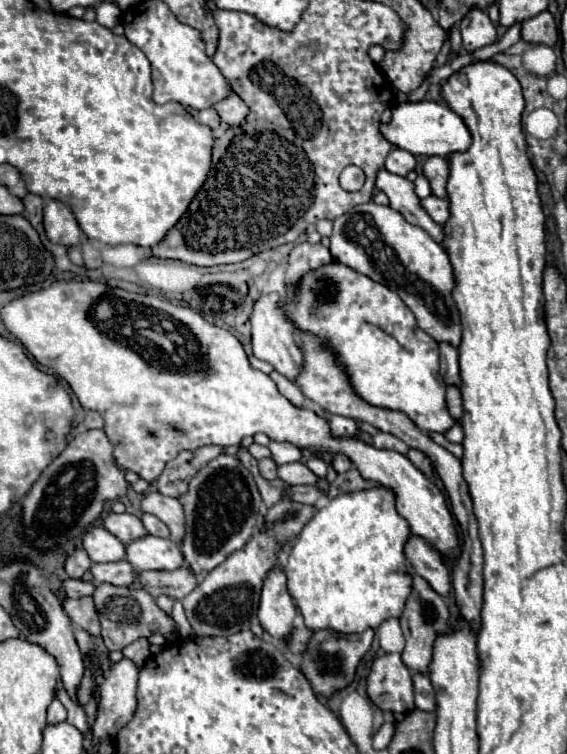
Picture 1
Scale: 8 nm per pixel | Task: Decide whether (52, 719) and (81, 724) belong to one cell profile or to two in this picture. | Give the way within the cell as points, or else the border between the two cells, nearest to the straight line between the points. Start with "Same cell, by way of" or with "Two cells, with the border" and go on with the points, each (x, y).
Two cells, with the border (56, 698), (59, 699), (59, 701), (61, 701), (61, 703), (65, 706), (65, 709), (67, 710), (68, 717), (66, 722)

